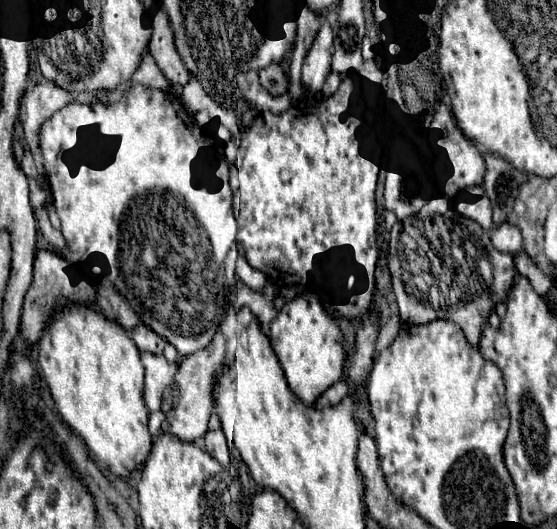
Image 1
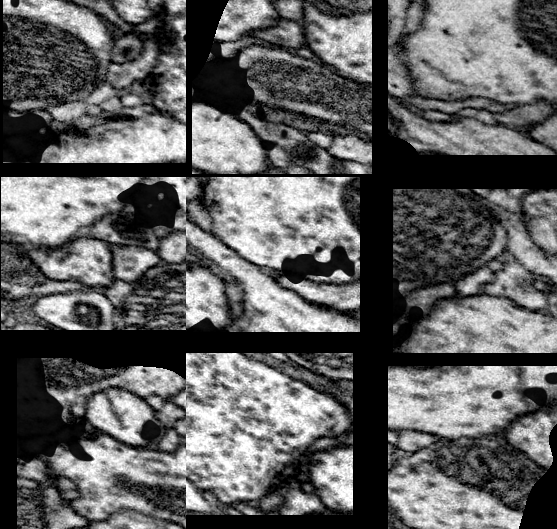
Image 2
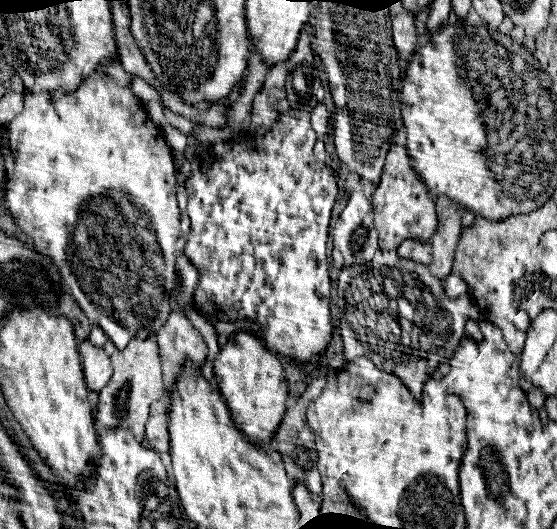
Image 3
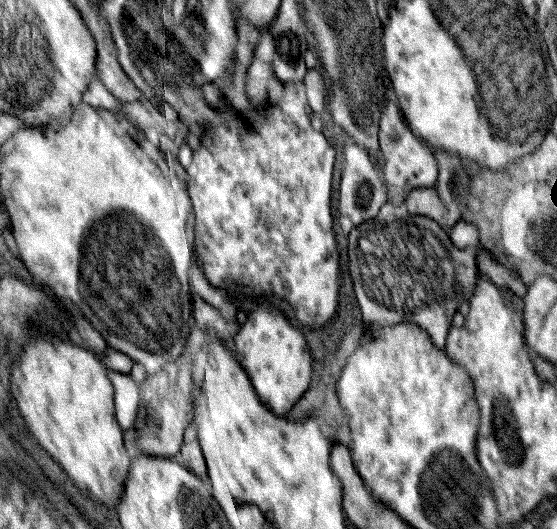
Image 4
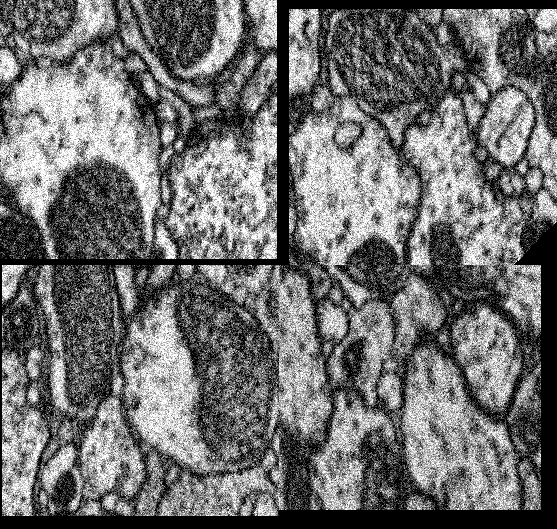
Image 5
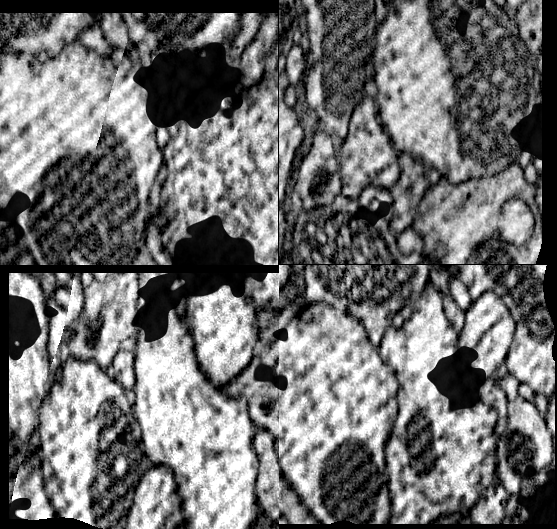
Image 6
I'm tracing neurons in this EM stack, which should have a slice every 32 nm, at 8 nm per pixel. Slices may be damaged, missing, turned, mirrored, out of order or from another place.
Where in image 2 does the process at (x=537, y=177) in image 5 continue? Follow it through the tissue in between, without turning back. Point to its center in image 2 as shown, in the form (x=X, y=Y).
(x=171, y=413)

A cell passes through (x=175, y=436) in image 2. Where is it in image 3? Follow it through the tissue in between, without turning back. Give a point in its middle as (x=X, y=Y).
(x=536, y=398)

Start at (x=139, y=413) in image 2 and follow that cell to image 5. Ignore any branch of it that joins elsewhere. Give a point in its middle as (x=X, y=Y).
(x=505, y=131)

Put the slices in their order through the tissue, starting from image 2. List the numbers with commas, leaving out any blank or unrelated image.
2, 1, 4, 6, 3, 5

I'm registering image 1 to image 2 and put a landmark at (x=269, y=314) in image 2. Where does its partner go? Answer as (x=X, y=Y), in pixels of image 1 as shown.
(x=329, y=436)

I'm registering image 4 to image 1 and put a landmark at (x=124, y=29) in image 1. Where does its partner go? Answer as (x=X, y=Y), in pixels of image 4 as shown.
(x=69, y=52)

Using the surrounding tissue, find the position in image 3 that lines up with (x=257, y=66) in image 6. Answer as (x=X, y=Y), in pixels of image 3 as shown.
(x=271, y=116)

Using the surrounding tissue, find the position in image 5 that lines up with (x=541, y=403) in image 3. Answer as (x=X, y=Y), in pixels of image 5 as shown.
(x=497, y=181)

